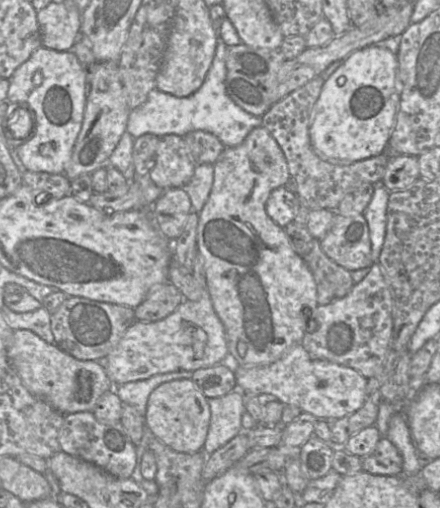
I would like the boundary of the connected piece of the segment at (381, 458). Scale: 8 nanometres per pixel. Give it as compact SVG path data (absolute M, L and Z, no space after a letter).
M381 437L372 453L362 458L363 471L373 475L403 475L403 458L387 438Z

